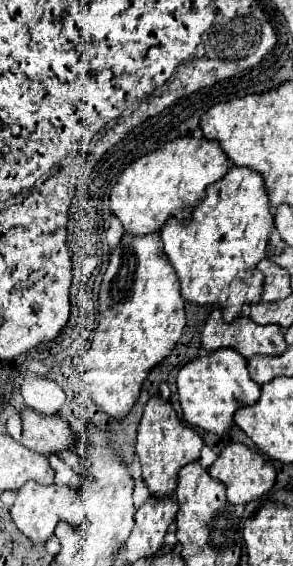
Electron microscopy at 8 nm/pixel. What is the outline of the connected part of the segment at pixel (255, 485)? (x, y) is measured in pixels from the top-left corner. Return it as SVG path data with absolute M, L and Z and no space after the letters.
M229 444L227 448L223 448L217 462L209 468L209 474L225 484L227 500L231 504L247 504L251 500L261 498L267 490L273 488L275 478L277 478L277 472L275 472L275 466L271 464L271 460L263 458L259 452L255 452L243 444Z

